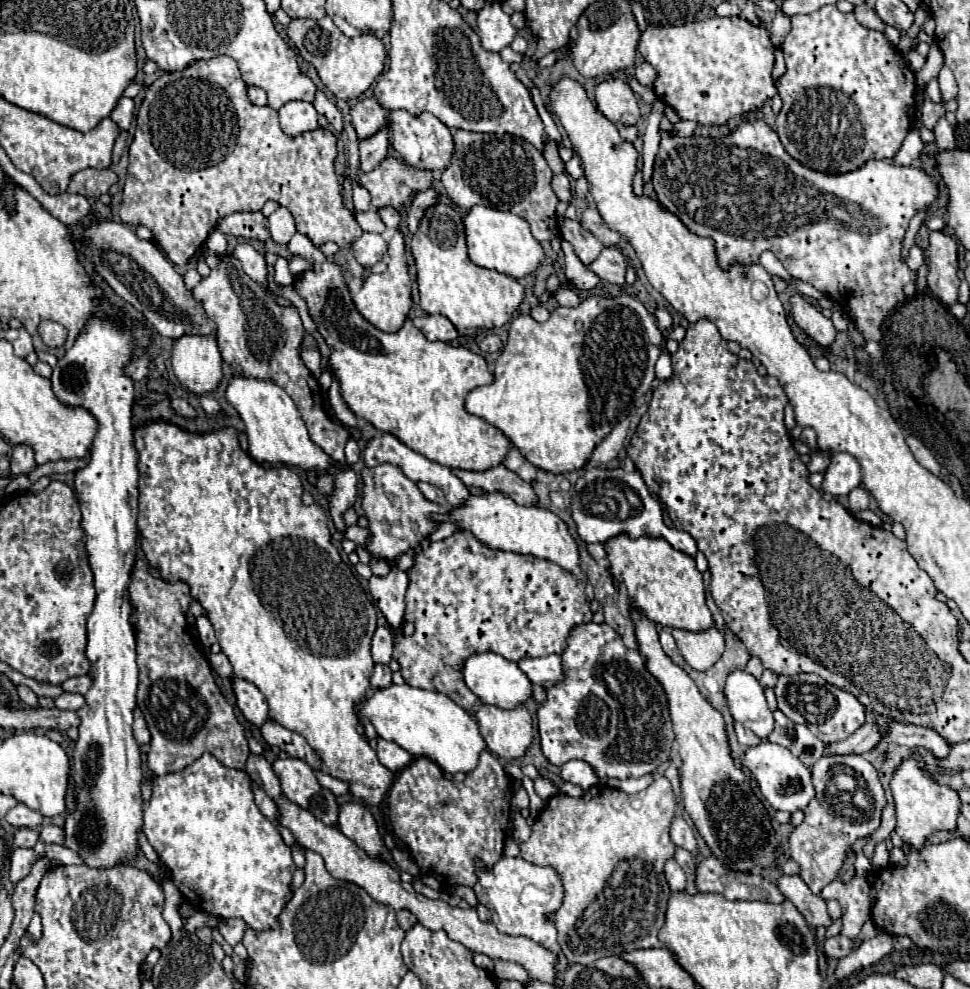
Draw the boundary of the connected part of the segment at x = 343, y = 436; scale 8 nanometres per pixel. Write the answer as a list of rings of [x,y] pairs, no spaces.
[[[231,253],[221,255],[219,265],[211,269],[211,275],[207,279],[201,279],[201,283],[193,289],[193,295],[203,301],[207,315],[217,323],[217,345],[223,361],[231,369],[235,369],[233,373],[269,379],[285,389],[287,395],[295,401],[307,425],[311,441],[333,459],[335,469],[345,469],[347,465],[343,449],[349,441],[349,431],[343,425],[331,421],[323,405],[319,383],[317,379],[313,379],[299,357],[303,325],[297,309],[277,307],[273,299],[269,299],[269,295],[243,273],[241,263]]]

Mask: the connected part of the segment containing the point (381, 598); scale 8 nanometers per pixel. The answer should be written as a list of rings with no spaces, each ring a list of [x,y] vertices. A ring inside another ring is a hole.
[[[397,567],[391,569],[387,577],[371,577],[369,579],[369,591],[375,601],[375,605],[383,611],[387,623],[393,629],[401,629],[403,615],[405,615],[405,591],[409,587],[407,571],[401,571]]]

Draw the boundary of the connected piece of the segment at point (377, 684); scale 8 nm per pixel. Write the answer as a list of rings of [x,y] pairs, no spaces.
[[[375,663],[373,675],[371,675],[371,687],[373,689],[381,689],[381,687],[389,687],[389,683],[391,683],[391,669],[389,669],[389,665]]]

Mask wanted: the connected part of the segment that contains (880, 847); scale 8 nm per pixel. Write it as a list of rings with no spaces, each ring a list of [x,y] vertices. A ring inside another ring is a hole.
[[[877,843],[875,845],[875,853],[871,857],[871,865],[873,869],[883,869],[889,865],[889,851],[885,847],[885,843]]]

